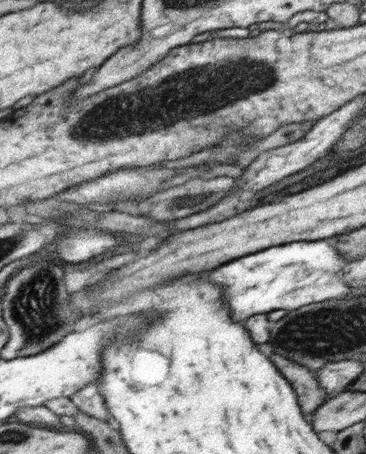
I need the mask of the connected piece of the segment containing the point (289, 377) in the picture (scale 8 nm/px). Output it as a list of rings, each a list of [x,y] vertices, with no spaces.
[[[273,351],[269,352],[267,357],[273,361],[278,371],[286,377],[286,380],[293,387],[303,412],[311,414],[329,398],[326,392],[320,388],[316,379],[311,377],[311,372],[306,366],[293,363],[292,360],[283,358]]]

